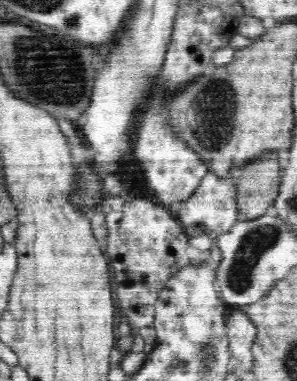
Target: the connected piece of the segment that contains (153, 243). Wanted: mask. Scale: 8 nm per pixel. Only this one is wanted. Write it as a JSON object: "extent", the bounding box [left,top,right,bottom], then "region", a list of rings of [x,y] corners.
{"extent":[105,197,188,326],"region":[[[138,197],[126,199],[124,208],[120,212],[114,212],[110,208],[105,211],[106,225],[108,225],[108,235],[106,237],[107,250],[109,256],[109,266],[114,270],[114,282],[116,286],[116,296],[118,306],[127,320],[136,326],[154,326],[155,304],[159,298],[159,293],[166,289],[168,280],[180,268],[188,264],[188,238],[179,220],[171,214],[164,204],[160,204],[150,197]]]}

